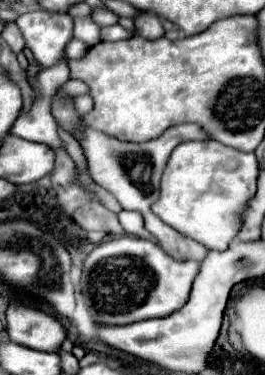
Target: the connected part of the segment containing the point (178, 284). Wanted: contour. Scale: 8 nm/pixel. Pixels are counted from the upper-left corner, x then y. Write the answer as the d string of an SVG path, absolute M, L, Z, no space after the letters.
M117 237L103 241L87 255L81 283L91 309L99 311L95 323L129 325L143 319L167 317L181 309L189 299L189 289L197 269L197 261L177 261L151 241Z

